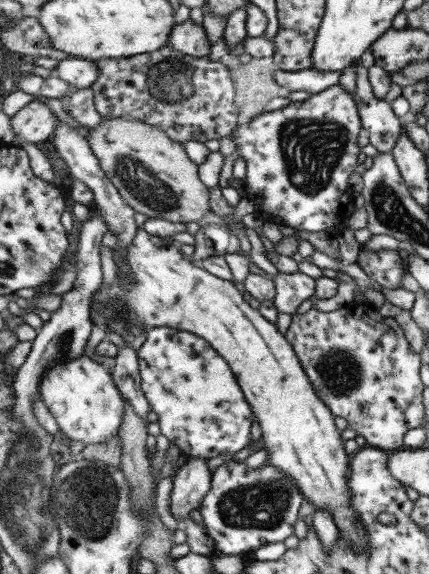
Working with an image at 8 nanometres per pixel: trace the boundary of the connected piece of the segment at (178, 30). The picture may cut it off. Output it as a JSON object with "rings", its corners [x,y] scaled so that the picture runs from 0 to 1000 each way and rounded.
{"rings":[[[445,31],[406,49],[389,80],[457,99],[478,99],[494,91],[494,75],[480,49]]]}

